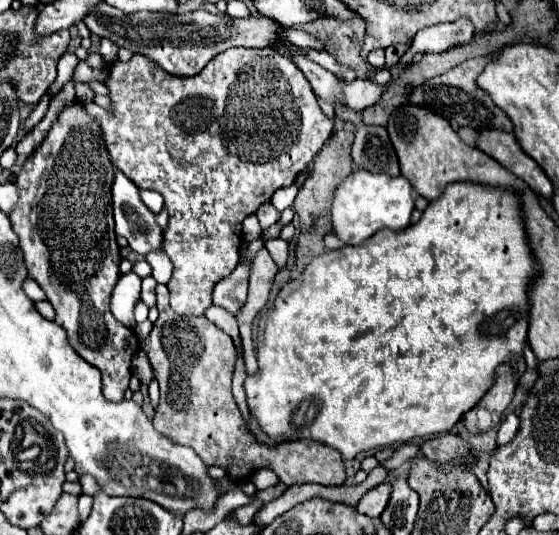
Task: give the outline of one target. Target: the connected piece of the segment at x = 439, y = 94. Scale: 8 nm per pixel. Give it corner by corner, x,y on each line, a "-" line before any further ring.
486,54
486,56
478,56
478,58
468,58
464,62
460,62
458,66
454,66
452,70
448,70
446,74
440,74
432,80
428,80
426,84
414,88
410,92
408,102
414,106
422,106
432,110
434,114
440,114
442,118
450,120
456,126
470,126
476,132
482,132
484,128
492,128
492,130
504,130
504,132
514,132
514,124
510,122
510,118
506,116
504,110
500,110
492,98
488,96
488,92
484,92
476,78
480,76
480,72
484,70
484,66
494,58
494,54

